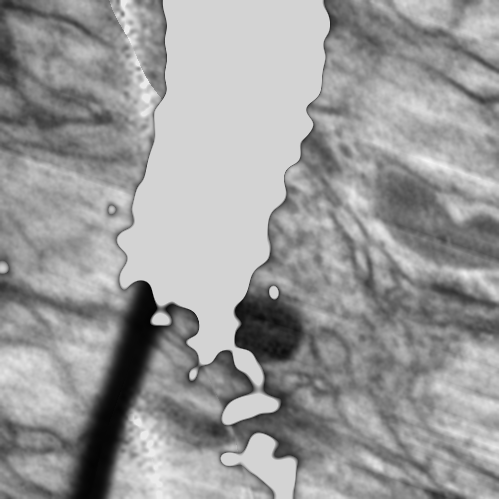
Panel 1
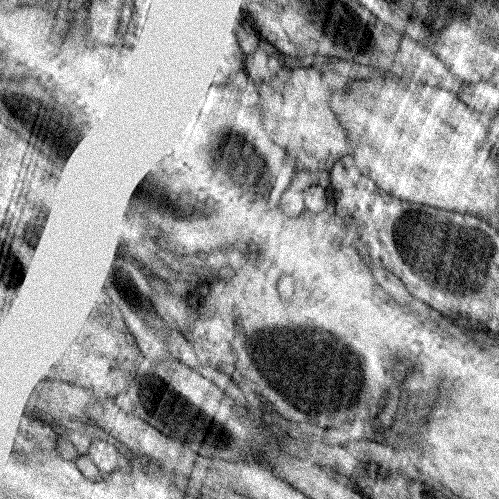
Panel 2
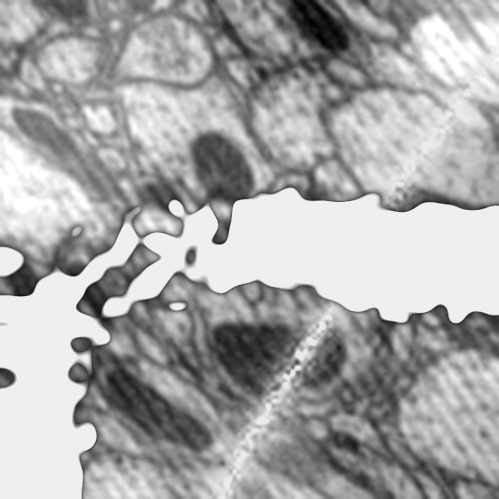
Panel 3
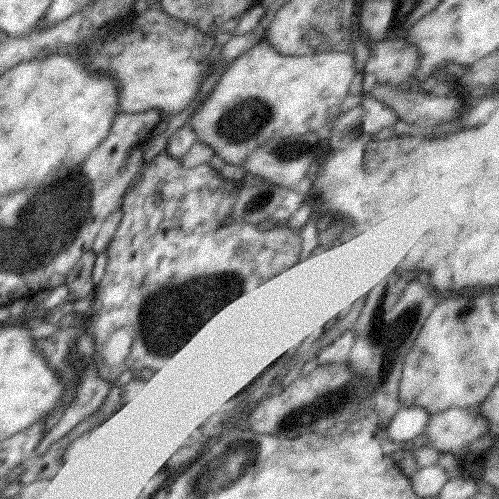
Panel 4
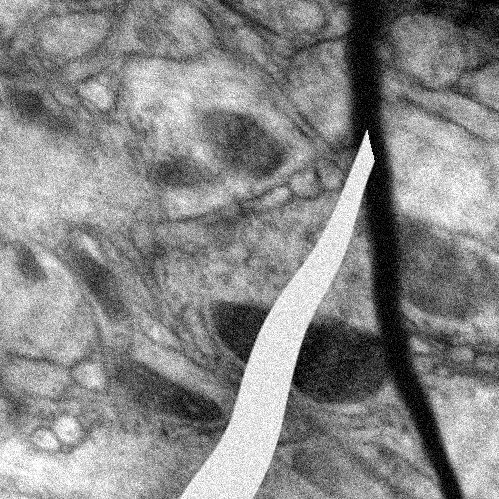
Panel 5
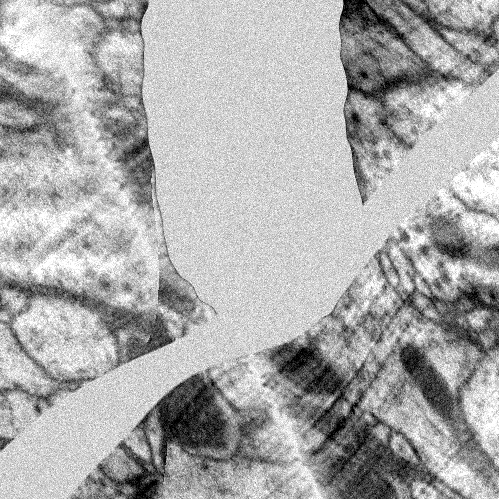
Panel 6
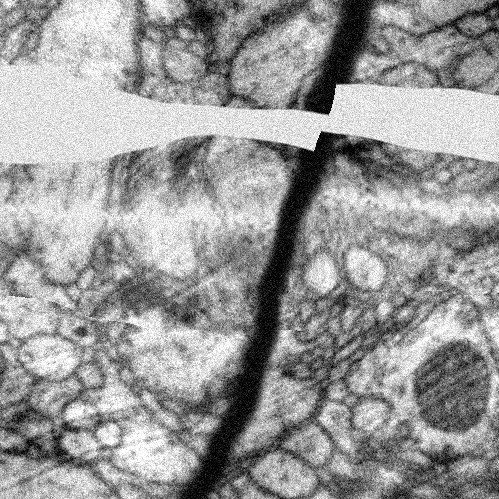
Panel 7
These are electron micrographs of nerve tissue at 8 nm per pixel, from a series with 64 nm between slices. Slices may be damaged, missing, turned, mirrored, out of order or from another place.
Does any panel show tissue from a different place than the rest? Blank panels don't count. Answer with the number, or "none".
7

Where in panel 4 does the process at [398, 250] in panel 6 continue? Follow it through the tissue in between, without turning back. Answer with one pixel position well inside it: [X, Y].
[78, 279]

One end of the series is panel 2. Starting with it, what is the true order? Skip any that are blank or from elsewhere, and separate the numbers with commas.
2, 3, 5, 4, 1, 6

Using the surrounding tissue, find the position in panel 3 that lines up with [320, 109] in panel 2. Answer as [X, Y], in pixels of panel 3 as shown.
[297, 112]

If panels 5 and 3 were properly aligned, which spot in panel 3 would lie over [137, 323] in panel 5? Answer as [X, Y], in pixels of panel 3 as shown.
[144, 348]

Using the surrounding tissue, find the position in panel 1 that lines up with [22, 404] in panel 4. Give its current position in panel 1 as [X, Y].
[435, 413]

